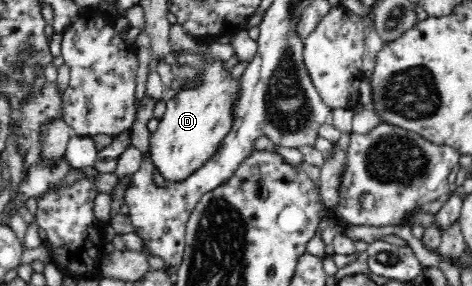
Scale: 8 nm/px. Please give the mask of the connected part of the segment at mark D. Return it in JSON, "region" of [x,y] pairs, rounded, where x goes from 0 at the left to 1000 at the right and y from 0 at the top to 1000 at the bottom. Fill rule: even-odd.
{"region":[[[375,182],[371,196],[379,224],[422,245],[422,287],[409,308],[379,315],[352,357],[350,399],[339,413],[333,455],[318,469],[318,545],[352,640],[396,629],[460,531],[487,451],[492,357],[506,301],[506,283],[475,238],[475,217],[434,224],[424,196],[394,182]]]}

